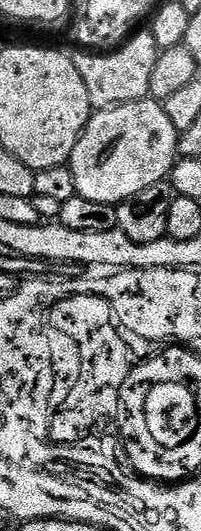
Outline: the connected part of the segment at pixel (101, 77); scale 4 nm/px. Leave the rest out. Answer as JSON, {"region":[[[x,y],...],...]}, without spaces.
{"region":[[[147,28],[138,29],[132,37],[108,52],[90,52],[85,48],[77,48],[74,51],[71,57],[75,68],[79,68],[79,76],[83,76],[83,84],[87,84],[87,96],[94,111],[109,110],[112,106],[122,106],[128,102],[149,98],[151,71],[155,68],[159,51],[155,36],[151,36]]]}

